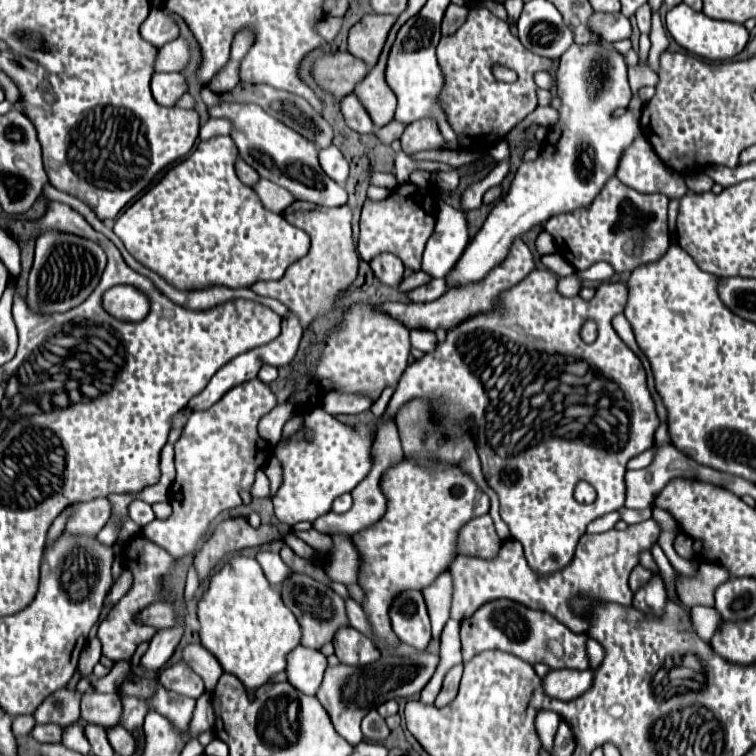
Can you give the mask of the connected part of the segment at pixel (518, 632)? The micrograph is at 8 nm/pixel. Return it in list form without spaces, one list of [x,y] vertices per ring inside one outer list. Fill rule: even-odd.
[[[497,599],[491,603],[485,603],[473,617],[461,621],[461,645],[463,645],[463,663],[471,661],[477,653],[483,651],[503,651],[511,653],[529,665],[545,663],[551,669],[589,669],[589,657],[587,657],[587,635],[585,633],[573,633],[565,625],[561,625],[553,615],[545,611],[533,611],[521,603],[509,601],[509,599]],[[555,639],[563,645],[563,655],[555,657],[549,649],[549,641]]]

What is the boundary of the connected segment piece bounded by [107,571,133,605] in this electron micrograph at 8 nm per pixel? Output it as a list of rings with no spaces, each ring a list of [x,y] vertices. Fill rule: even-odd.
[[[123,571],[123,573],[121,573],[121,577],[113,583],[113,587],[111,587],[109,595],[107,595],[107,603],[109,603],[109,605],[115,605],[115,603],[129,591],[131,579],[133,579],[133,577],[131,577],[129,571]]]

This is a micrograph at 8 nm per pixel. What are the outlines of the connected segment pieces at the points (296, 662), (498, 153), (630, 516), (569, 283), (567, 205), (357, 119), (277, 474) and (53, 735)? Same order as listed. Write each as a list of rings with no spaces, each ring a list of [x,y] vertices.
[[[299,645],[287,657],[287,677],[289,683],[305,695],[315,695],[321,687],[327,669],[327,657],[317,651]]]
[[[501,139],[491,147],[490,154],[495,161],[499,162],[509,158],[509,148],[506,142],[506,139]]]
[[[623,507],[619,513],[621,513],[621,519],[623,519],[625,523],[629,523],[629,525],[633,525],[633,523],[641,523],[641,521],[645,521],[645,519],[651,519],[651,509],[635,511],[635,509],[627,509],[627,507]]]
[[[569,275],[569,277],[563,277],[559,279],[557,283],[557,291],[563,295],[563,297],[575,297],[581,289],[581,281],[577,275]]]
[[[571,45],[559,61],[557,87],[563,101],[559,123],[549,129],[539,159],[527,161],[517,169],[511,191],[493,207],[481,231],[447,275],[447,287],[471,285],[485,279],[491,269],[505,261],[513,241],[521,239],[529,229],[553,215],[591,205],[605,183],[617,173],[621,153],[639,137],[637,119],[611,117],[613,109],[627,107],[633,97],[627,83],[625,59],[613,47]]]
[[[349,93],[343,97],[341,111],[343,111],[347,125],[351,129],[355,129],[357,133],[371,133],[373,131],[373,121],[371,121],[369,113],[365,113],[365,107],[361,107],[361,101],[359,101],[359,97],[355,97],[355,93]]]
[[[275,457],[265,465],[265,473],[267,473],[269,481],[271,481],[271,497],[273,497],[277,487],[281,485],[281,465],[279,465],[279,461]]]
[[[35,725],[29,733],[39,743],[59,743],[61,741],[61,727],[59,725]]]

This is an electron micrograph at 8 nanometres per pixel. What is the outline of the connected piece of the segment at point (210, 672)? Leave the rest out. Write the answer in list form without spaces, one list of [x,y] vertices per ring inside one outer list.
[[[187,645],[183,649],[183,661],[189,663],[189,667],[205,681],[205,689],[207,693],[211,693],[219,681],[219,677],[223,675],[223,669],[219,667],[219,661],[203,647],[203,645]]]

